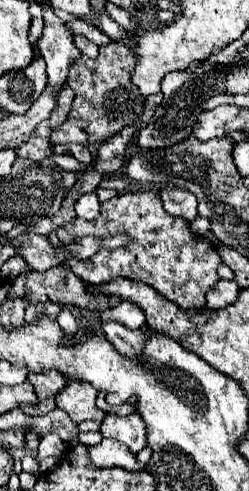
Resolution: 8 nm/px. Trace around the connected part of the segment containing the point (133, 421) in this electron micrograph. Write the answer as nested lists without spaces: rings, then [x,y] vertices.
[[[105,414],[101,422],[101,434],[107,438],[115,438],[129,446],[131,452],[141,452],[147,444],[147,432],[145,432],[145,422],[139,414],[131,416],[117,416],[117,414]]]

